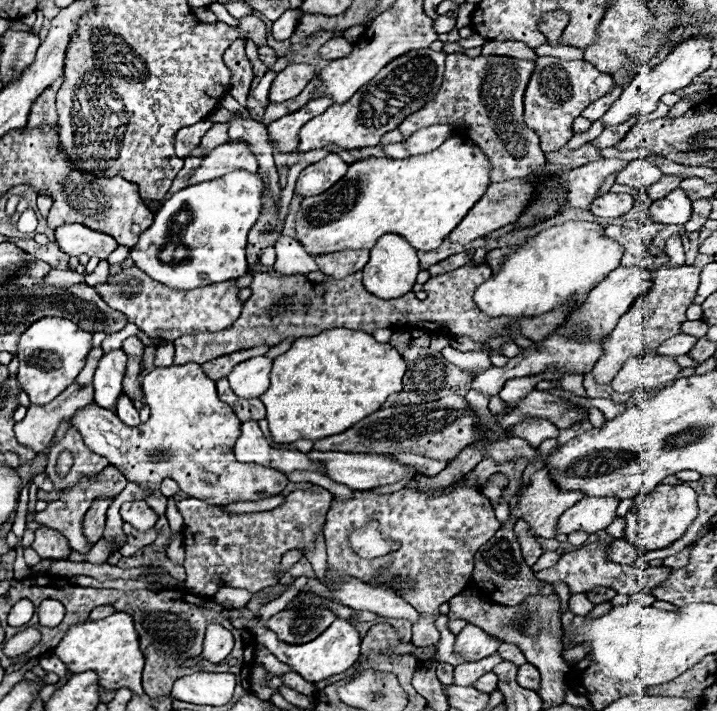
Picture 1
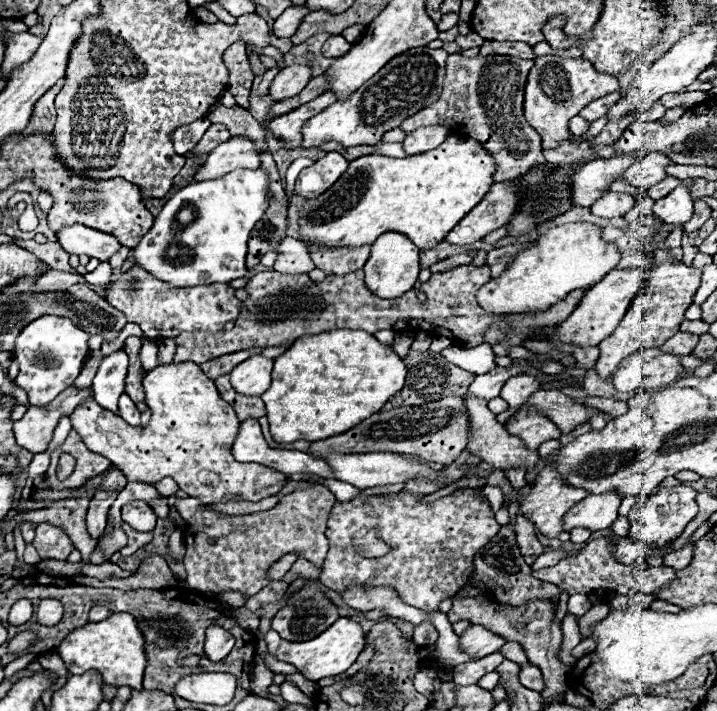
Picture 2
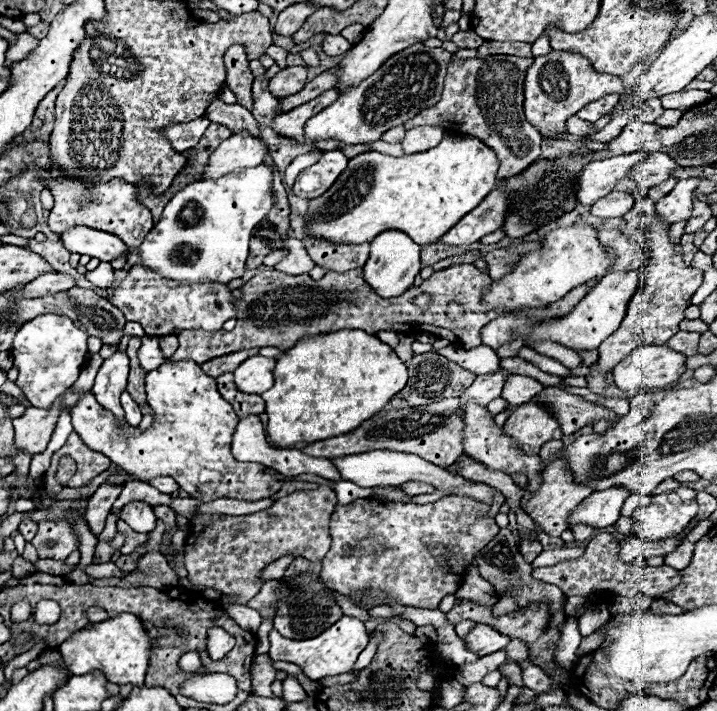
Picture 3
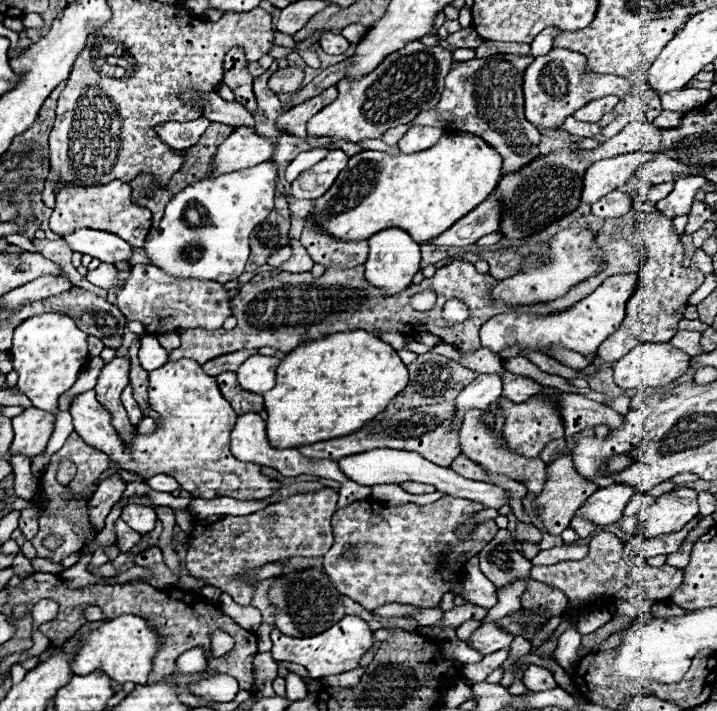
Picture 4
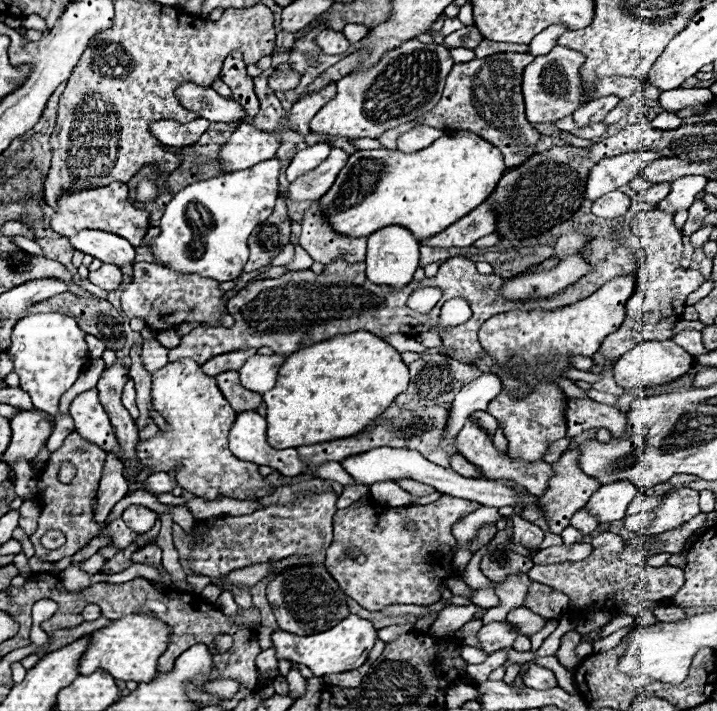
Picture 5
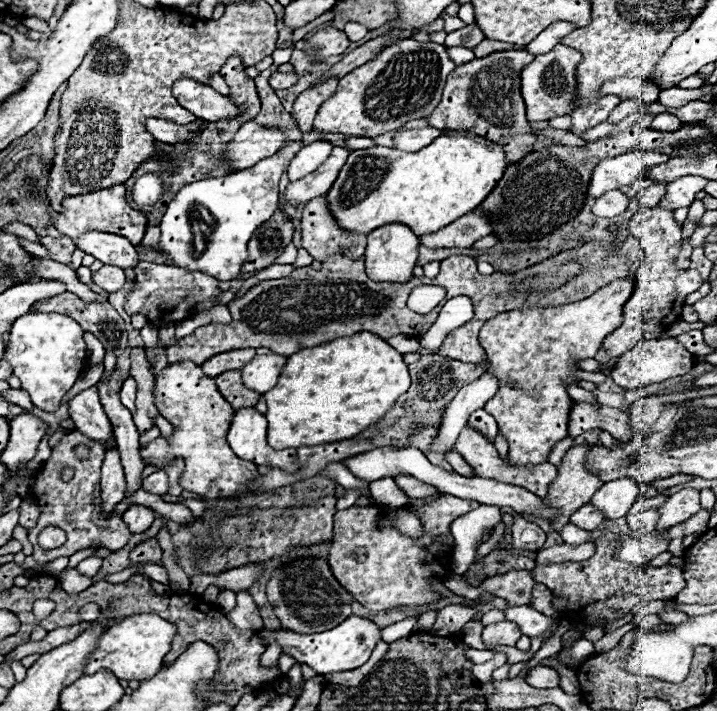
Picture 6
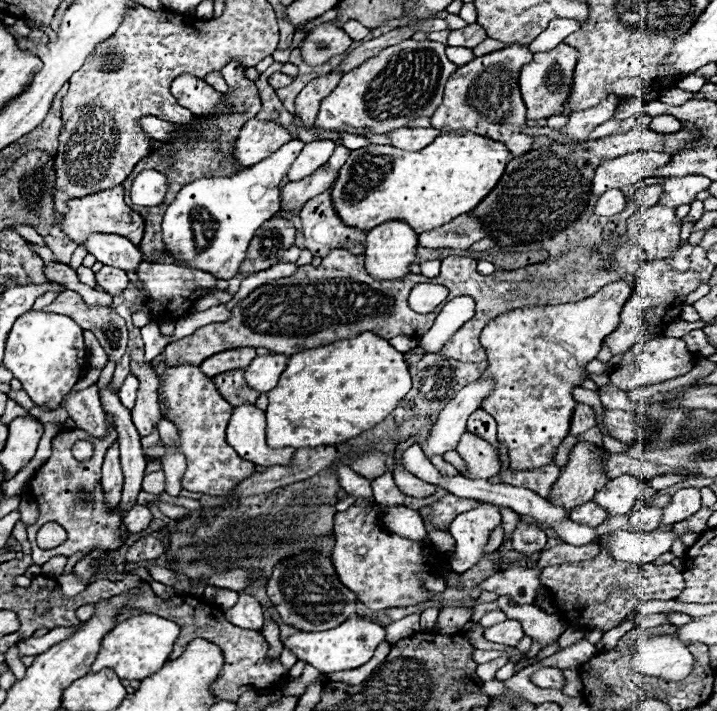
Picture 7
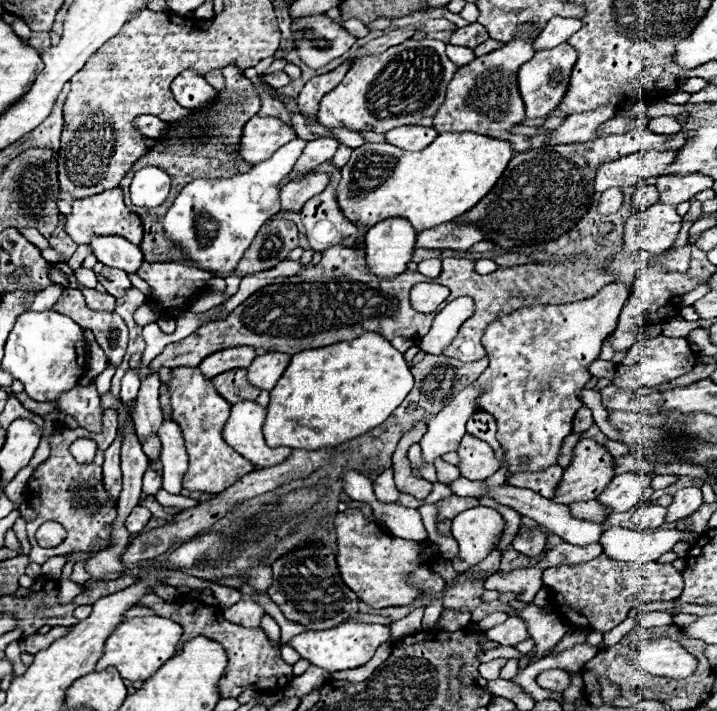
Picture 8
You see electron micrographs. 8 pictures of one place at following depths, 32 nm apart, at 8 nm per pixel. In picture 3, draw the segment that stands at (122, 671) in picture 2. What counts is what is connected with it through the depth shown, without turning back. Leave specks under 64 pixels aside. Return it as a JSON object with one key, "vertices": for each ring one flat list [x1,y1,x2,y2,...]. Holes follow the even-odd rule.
{"vertices":[[118,614,114,618,102,620,98,624,88,624,86,628,76,630,70,638,66,638,58,646,58,652,62,654,70,674,84,674,96,668,112,684,118,684,118,686,132,684,140,688,144,686,150,646,152,646,152,640,144,632,140,620,132,614]]}

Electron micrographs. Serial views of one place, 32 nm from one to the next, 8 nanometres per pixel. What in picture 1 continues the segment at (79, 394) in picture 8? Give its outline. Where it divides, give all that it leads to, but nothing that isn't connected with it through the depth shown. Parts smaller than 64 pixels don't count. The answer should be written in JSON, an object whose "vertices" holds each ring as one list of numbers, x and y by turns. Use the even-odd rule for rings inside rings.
{"vertices":[[200,364,154,368,144,378,144,398,152,416,136,428,122,424,112,410,104,410,94,402,74,414,72,426,80,430,86,446,104,456,128,482,150,490,150,496,144,500,160,516,166,514,166,498,160,496,160,480,166,478,176,480,188,496,214,506,256,502,286,488,288,480,284,474,260,468,260,464,240,464,232,456,232,444,240,436,240,420,228,404,218,400,216,384,202,372]]}

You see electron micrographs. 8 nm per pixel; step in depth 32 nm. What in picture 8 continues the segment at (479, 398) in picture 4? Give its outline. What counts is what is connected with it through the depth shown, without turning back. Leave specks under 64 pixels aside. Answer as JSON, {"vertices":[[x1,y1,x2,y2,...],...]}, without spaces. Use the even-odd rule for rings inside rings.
{"vertices":[[470,384,452,402,448,402,436,416,428,422,428,432,420,440,422,456,432,462,446,452,456,452,462,436,466,434,466,422,476,410,476,396,482,394,480,386]]}

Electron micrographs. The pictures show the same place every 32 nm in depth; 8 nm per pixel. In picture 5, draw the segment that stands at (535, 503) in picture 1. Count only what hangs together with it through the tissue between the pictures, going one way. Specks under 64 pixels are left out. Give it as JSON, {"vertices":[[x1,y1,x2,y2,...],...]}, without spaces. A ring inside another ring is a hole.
{"vertices":[[568,450,568,452,564,452,564,456,560,456,560,460,556,464,552,464,554,476,548,482,548,492,544,492,544,496,538,498,538,508,540,508,540,512,542,512,542,516,544,516,544,520,546,520,552,534,560,534,570,524,572,514,578,512,588,502,588,498,600,488,600,484,594,478,586,476,578,468,576,458,578,458,578,452]]}

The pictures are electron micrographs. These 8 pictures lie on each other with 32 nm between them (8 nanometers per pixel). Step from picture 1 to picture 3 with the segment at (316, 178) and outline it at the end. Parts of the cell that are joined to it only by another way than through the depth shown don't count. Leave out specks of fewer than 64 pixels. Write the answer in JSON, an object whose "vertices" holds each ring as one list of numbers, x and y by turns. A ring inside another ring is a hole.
{"vertices":[[340,150,326,152,314,166,300,172,300,176,294,182,292,194,308,200,318,198,336,182,340,172,344,172,346,164,348,158]]}

